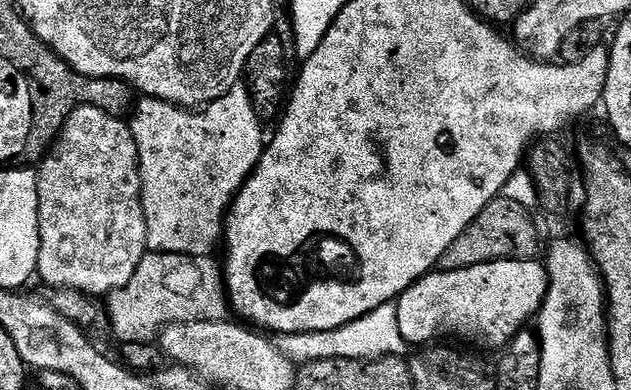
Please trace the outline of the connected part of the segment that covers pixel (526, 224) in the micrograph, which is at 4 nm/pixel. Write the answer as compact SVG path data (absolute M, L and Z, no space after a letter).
M496 198L469 222L467 229L449 246L449 250L439 259L438 267L444 272L484 264L486 260L534 260L539 252L539 228L532 213L525 206L506 198Z

